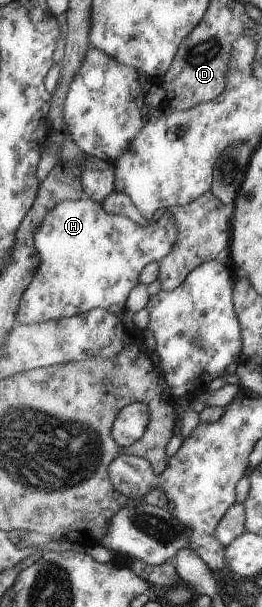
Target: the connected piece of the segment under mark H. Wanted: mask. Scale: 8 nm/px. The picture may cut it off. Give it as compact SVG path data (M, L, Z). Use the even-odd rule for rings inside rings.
M91 198L58 203L49 215L41 220L35 232L35 246L40 254L40 267L36 269L32 284L25 288L21 296L17 321L21 324L43 323L65 317L83 315L93 309L103 308L119 314L126 309L129 292L139 283L141 270L151 262L165 259L173 251L179 239L179 226L176 218L168 212L159 219L152 219L149 226L139 226L123 215L113 215L103 210L102 204Z

